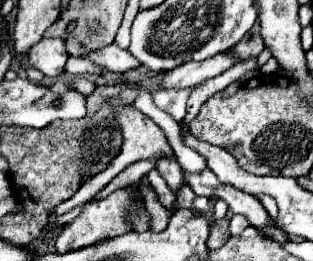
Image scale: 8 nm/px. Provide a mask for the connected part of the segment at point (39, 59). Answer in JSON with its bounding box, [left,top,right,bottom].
[29,38,69,76]

